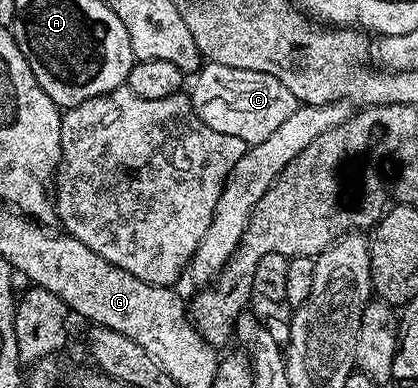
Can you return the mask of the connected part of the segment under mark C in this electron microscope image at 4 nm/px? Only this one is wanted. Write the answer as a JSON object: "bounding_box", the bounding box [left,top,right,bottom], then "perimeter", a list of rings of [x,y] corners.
{"bounding_box":[189,62,297,146],"perimeter":[[[207,62],[194,73],[193,80],[195,85],[189,89],[189,95],[197,118],[201,118],[209,130],[233,134],[233,138],[241,138],[249,146],[265,142],[265,138],[269,138],[297,107],[295,96],[268,72],[237,70],[233,66]]]}

